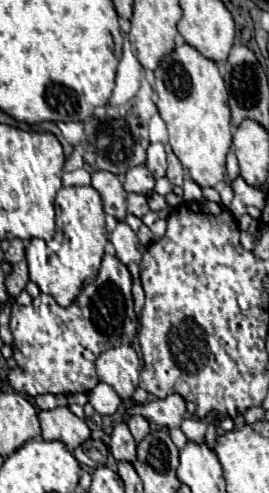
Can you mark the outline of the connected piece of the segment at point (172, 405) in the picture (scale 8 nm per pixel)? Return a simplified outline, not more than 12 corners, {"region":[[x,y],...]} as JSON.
{"region":[[179,393],[129,408],[163,427],[179,427],[187,413]]}

